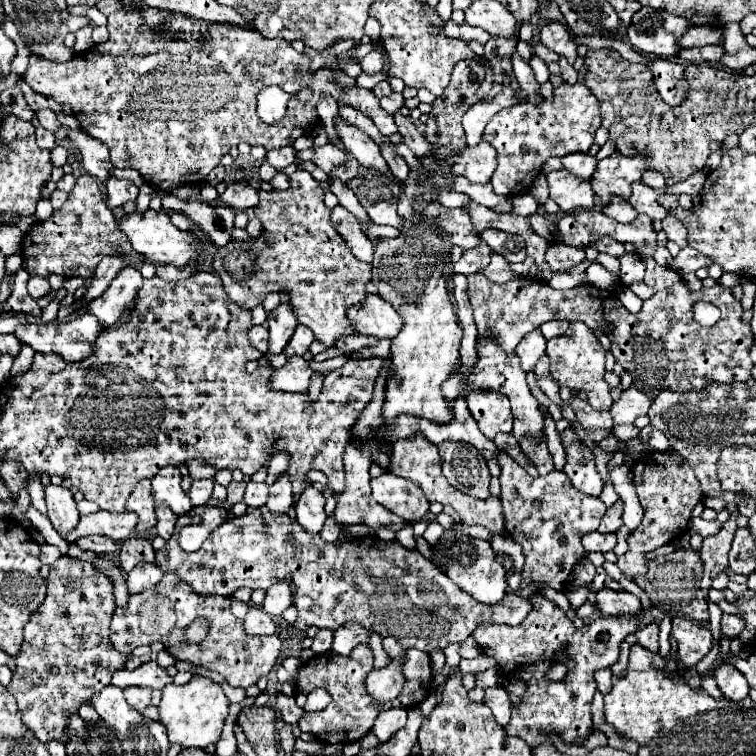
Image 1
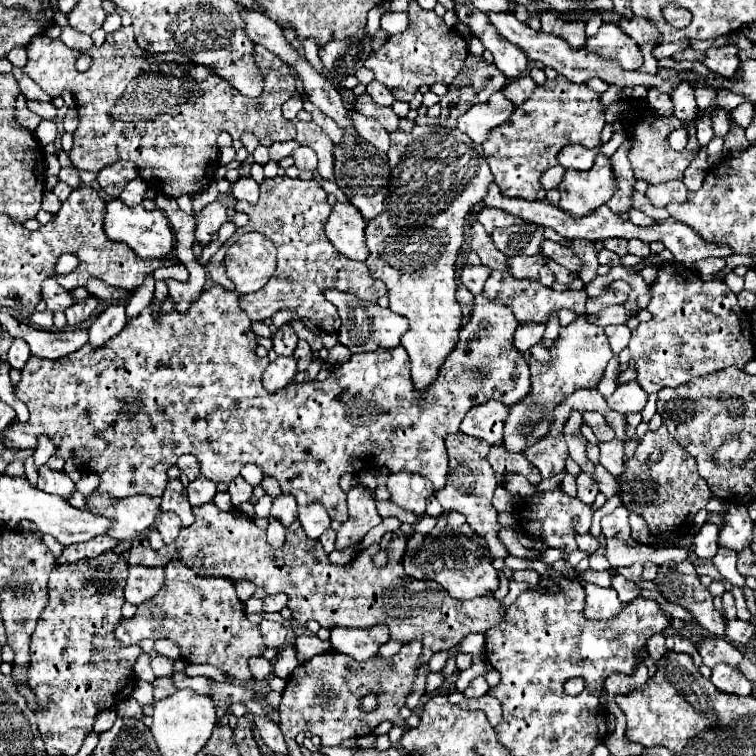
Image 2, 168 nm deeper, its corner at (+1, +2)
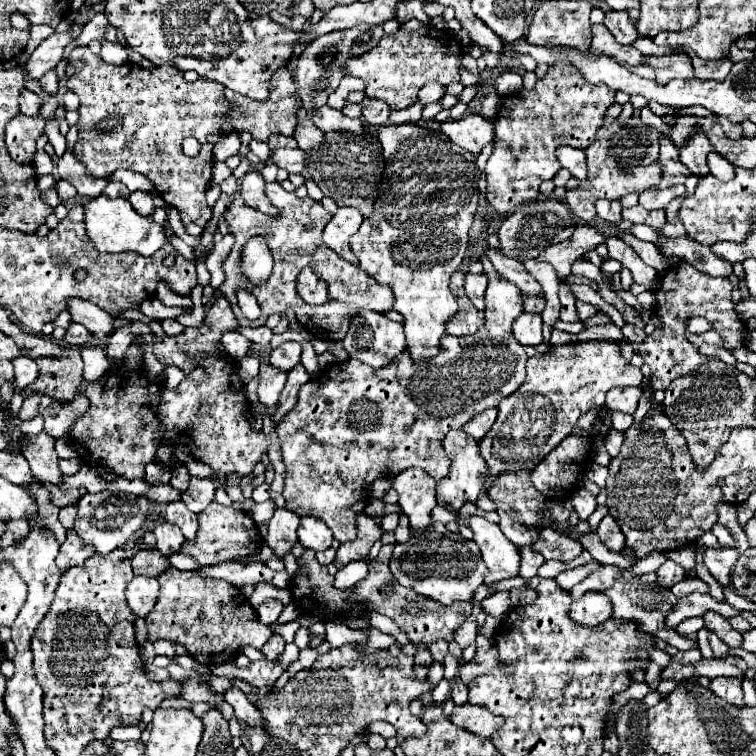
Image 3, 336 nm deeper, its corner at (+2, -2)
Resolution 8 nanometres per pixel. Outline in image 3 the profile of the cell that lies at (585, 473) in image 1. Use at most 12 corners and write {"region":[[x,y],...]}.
{"region":[[584,487],[572,493],[570,501],[580,521],[594,513],[596,497]]}

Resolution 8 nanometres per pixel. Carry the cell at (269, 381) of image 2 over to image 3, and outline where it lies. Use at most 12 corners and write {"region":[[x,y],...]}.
{"region":[[260,365],[258,399],[266,407],[278,403],[284,371]]}

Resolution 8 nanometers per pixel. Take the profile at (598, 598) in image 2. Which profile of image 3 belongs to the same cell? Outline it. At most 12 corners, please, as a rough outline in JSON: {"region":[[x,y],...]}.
{"region":[[604,593],[572,601],[568,617],[578,625],[600,625],[612,613]]}

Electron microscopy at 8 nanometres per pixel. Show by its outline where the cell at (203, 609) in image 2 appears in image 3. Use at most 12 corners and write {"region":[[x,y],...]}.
{"region":[[168,567],[146,617],[204,665],[272,631],[238,587]]}

